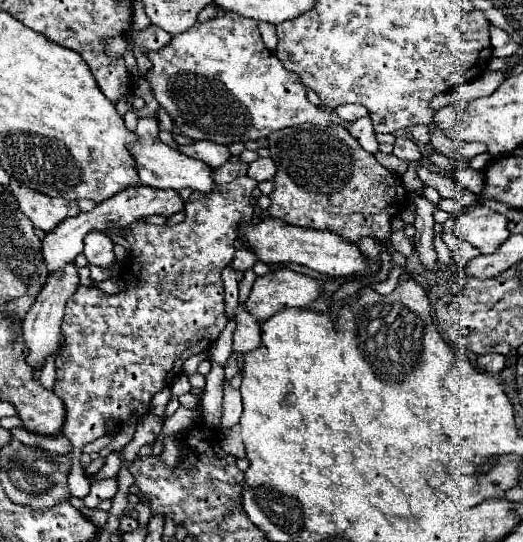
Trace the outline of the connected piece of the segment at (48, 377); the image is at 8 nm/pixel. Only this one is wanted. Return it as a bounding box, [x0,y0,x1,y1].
[39,352,57,390]

